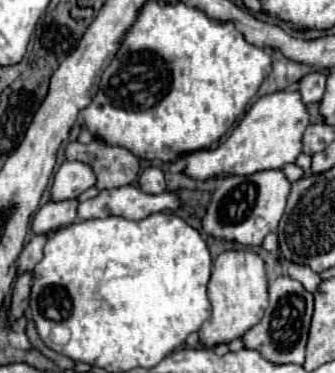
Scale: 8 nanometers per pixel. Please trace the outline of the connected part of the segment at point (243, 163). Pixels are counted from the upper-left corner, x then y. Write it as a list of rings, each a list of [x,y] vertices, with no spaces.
[[[278,91],[272,95],[264,95],[250,107],[250,111],[232,131],[232,135],[218,149],[186,153],[184,173],[190,179],[208,181],[214,177],[250,175],[268,169],[282,169],[284,165],[294,163],[296,157],[302,153],[302,133],[306,127],[308,111],[298,91]]]

